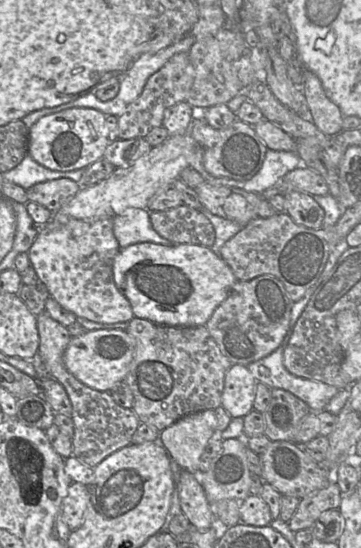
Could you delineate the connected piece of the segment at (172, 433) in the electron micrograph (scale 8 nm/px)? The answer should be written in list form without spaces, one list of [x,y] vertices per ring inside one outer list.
[[[215,410],[186,415],[160,432],[159,443],[182,470],[197,471],[198,463],[216,431]]]

